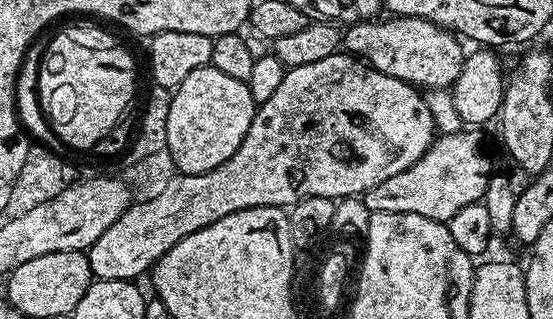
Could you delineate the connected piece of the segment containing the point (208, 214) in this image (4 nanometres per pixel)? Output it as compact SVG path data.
M349 53L324 57L324 61L312 61L312 65L289 68L276 93L272 93L268 101L257 104L252 125L244 141L240 141L240 149L236 149L228 161L199 175L174 174L161 194L131 202L130 208L120 213L120 217L96 237L88 252L94 279L137 280L137 275L145 271L147 274L160 257L176 245L176 241L184 241L188 233L196 233L220 221L220 217L228 217L237 211L253 207L289 209L308 197L328 197L337 201L365 196L366 191L380 185L380 181L404 173L408 165L430 148L435 138L432 115L419 88L396 77L388 77Z

